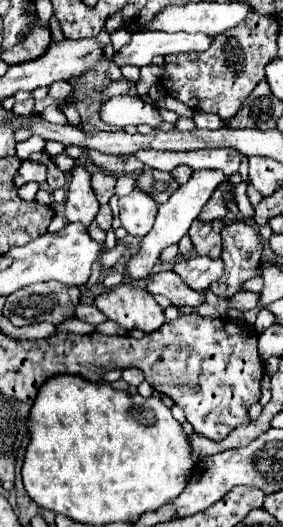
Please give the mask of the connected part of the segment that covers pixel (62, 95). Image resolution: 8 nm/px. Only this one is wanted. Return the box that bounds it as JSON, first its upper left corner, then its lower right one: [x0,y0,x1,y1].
[50,81,72,101]

